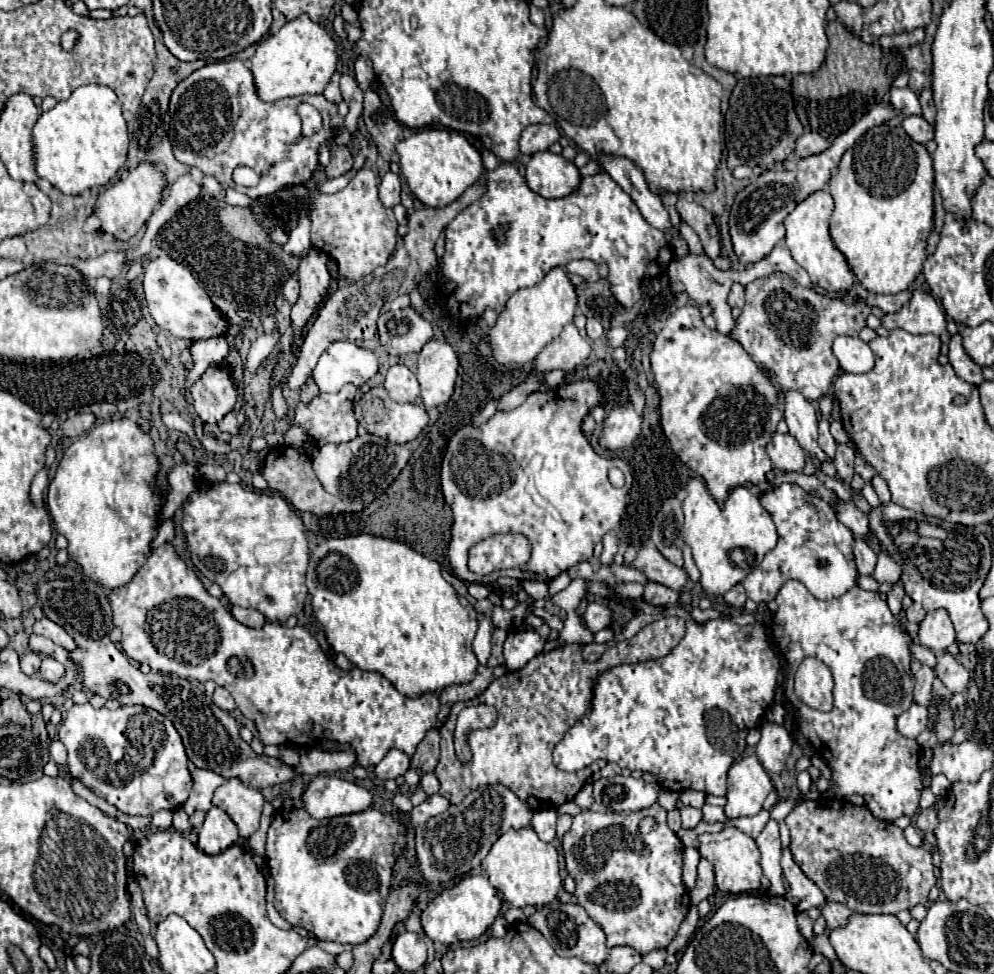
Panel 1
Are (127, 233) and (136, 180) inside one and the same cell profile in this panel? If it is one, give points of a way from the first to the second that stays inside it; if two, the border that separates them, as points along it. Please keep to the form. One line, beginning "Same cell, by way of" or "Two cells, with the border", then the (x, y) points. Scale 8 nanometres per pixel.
Same cell, by way of (143, 202)

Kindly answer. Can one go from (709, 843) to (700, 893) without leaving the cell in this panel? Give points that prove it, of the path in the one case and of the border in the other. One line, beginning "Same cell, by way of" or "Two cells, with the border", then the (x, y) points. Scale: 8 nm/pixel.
Two cells, with the border (701, 857), (707, 858), (713, 864), (715, 872), (715, 883), (717, 886), (716, 890)

